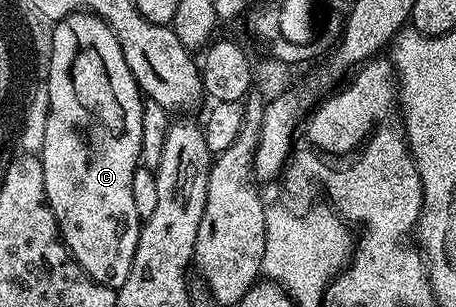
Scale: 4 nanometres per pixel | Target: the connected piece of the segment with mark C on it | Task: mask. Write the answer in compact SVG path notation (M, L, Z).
M53 26L50 31L50 50L46 55L48 75L48 120L46 121L46 141L42 141L42 149L38 158L44 170L44 188L50 209L60 226L60 238L68 247L68 254L75 259L81 269L96 283L113 289L119 289L130 277L130 265L134 265L134 249L138 249L138 237L142 221L138 217L138 209L134 209L134 192L130 185L134 181L136 168L141 166L140 146L142 145L142 125L134 125L134 133L124 137L116 135L114 139L100 139L102 145L88 145L84 137L70 137L74 131L66 131L68 125L62 113L68 109L74 111L74 93L68 81L68 65L72 57L72 29Z

